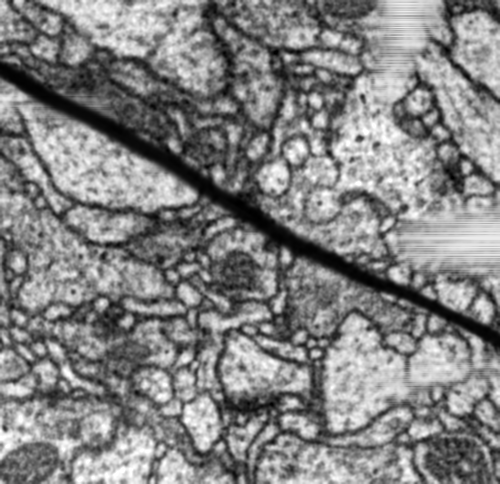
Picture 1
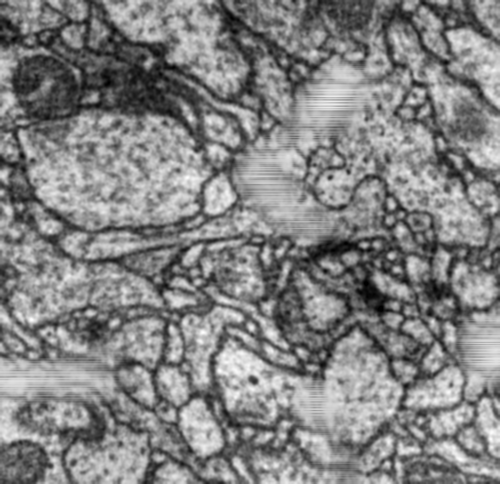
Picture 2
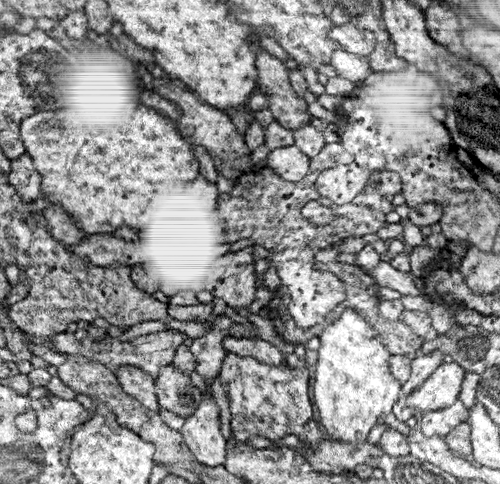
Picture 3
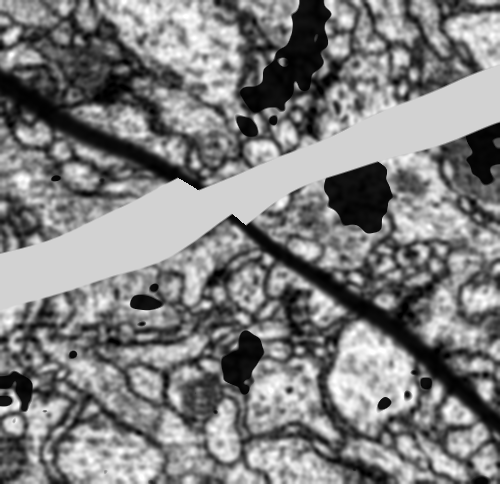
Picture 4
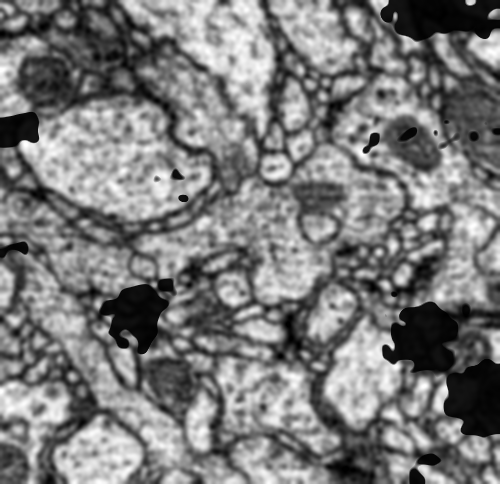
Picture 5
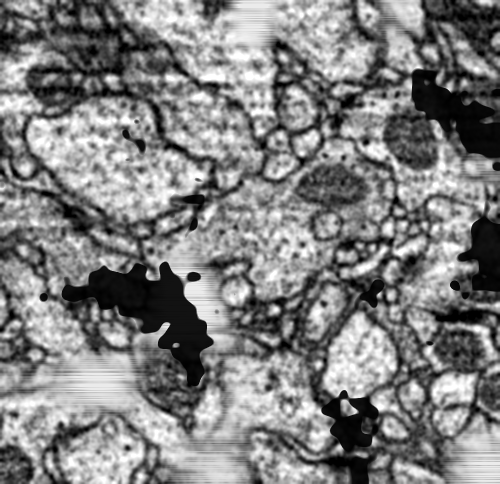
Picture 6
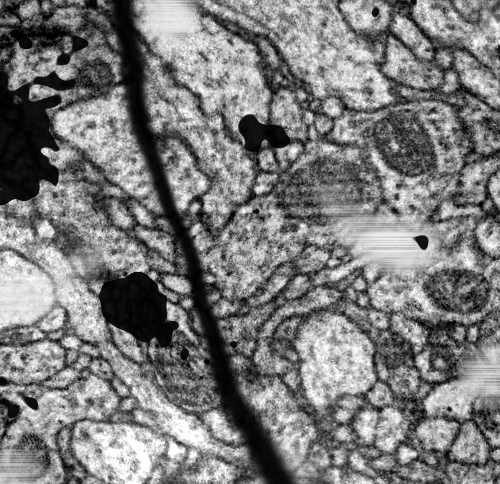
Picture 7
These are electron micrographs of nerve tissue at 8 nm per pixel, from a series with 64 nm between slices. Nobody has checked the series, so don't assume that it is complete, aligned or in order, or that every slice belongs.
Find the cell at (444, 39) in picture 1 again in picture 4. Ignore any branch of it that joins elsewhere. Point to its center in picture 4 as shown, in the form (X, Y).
(425, 10)

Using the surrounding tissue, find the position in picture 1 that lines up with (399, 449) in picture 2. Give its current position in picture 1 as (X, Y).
(412, 426)

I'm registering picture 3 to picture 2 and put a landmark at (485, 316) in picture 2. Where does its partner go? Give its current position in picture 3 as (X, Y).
(491, 310)

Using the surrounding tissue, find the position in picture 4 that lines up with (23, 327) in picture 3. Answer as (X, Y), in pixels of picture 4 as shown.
(45, 331)

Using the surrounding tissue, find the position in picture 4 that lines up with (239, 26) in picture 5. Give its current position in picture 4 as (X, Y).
(216, 31)

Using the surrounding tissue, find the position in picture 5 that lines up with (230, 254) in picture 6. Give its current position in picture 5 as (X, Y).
(227, 256)

